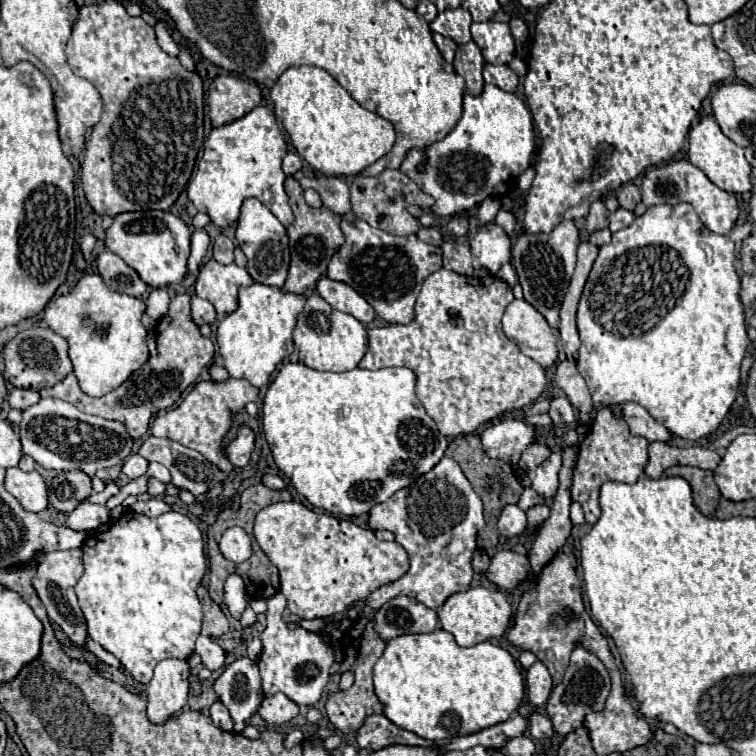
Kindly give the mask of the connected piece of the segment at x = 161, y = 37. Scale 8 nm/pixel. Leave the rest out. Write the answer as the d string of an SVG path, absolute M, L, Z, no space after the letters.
M158 20L154 29L157 41L161 49L163 49L163 51L165 51L167 54L177 57L180 52L180 49L177 43L173 40L173 38L165 28L164 23Z

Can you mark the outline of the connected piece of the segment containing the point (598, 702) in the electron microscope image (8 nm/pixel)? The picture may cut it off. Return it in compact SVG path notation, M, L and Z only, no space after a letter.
M577 647L571 653L571 665L565 671L563 681L557 687L553 687L551 697L547 701L547 715L553 723L553 729L561 735L567 735L567 733L575 731L577 727L581 727L583 717L587 713L603 709L603 703L609 695L609 689L611 689L611 681L609 681L609 675L605 671L603 663L593 653Z

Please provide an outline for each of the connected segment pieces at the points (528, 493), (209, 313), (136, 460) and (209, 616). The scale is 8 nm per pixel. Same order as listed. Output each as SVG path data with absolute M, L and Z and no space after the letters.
M527 487L525 491L523 491L523 495L521 495L521 499L519 499L519 507L523 509L523 511L527 511L531 505L537 505L537 503L541 503L541 499L539 499L539 495L531 489L531 487Z
M193 295L191 297L191 317L193 317L193 321L197 325L201 325L201 323L211 325L217 319L217 313L215 313L215 309L213 309L213 305L209 301Z
M129 455L125 461L123 461L123 473L129 477L129 479L135 479L139 475L143 475L147 471L147 465L149 461L143 459L141 455Z
M197 587L197 597L203 605L203 629L201 633L207 637L221 637L229 631L229 619L223 613L223 609L209 597L209 591L205 587Z

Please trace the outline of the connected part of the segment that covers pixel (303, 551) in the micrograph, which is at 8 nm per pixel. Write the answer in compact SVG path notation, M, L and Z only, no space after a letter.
M297 499L261 509L255 517L255 539L279 569L279 591L287 599L287 609L301 619L339 615L409 569L407 553L395 541L379 541L371 529L361 529L333 515L315 513Z

